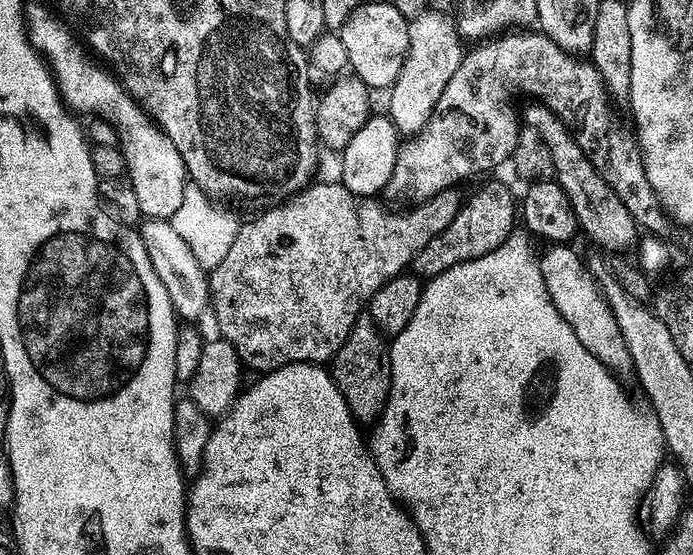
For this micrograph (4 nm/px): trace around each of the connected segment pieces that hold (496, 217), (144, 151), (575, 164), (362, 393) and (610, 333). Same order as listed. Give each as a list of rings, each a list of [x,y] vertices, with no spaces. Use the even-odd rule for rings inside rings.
[[[492,180],[484,184],[472,197],[465,199],[460,205],[458,214],[421,252],[412,259],[411,267],[415,275],[431,278],[458,266],[467,260],[482,258],[494,250],[505,247],[509,243],[508,235],[512,227],[518,224],[518,200],[504,184]]]
[[[36,8],[33,12],[31,9],[27,13],[28,36],[50,63],[65,103],[73,113],[93,112],[93,117],[109,120],[115,126],[118,147],[125,157],[127,179],[132,181],[134,192],[138,194],[141,217],[171,220],[174,210],[178,210],[182,202],[182,190],[186,183],[184,163],[174,142],[170,142],[168,135],[152,121],[152,117],[128,95],[123,83],[89,55],[73,29],[45,8]]]
[[[532,102],[532,104],[521,111],[521,121],[532,128],[546,144],[550,150],[552,164],[554,168],[554,179],[561,190],[567,194],[571,203],[572,212],[575,214],[577,227],[596,244],[598,244],[608,254],[618,254],[629,251],[635,245],[638,235],[638,226],[633,220],[633,216],[623,206],[622,200],[614,194],[609,183],[602,178],[594,166],[590,165],[590,160],[586,154],[582,153],[582,148],[578,146],[575,135],[571,129],[561,122],[553,111],[549,110],[542,102]]]
[[[362,314],[354,322],[346,342],[336,351],[330,361],[332,381],[338,386],[346,406],[357,422],[375,422],[386,406],[392,385],[392,353],[389,341],[374,322],[374,318]]]
[[[572,246],[545,248],[548,249],[545,250],[544,257],[542,255],[539,257],[538,263],[552,305],[570,326],[570,330],[574,330],[578,342],[582,342],[582,346],[586,346],[586,350],[590,350],[594,358],[598,358],[598,362],[615,369],[616,360],[622,362],[628,360],[626,342],[622,342],[622,332],[618,330],[618,324],[614,322],[614,316],[605,303],[600,289],[596,287],[596,281],[588,271],[585,261],[582,256],[580,260],[579,254],[572,249]]]

